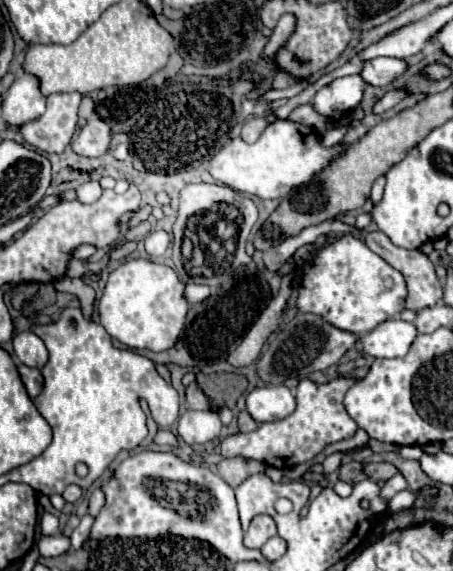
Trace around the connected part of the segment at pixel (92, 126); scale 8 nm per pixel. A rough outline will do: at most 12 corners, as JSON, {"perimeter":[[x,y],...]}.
{"perimeter":[[90,118],[72,140],[80,156],[100,156],[110,146],[108,124]]}

